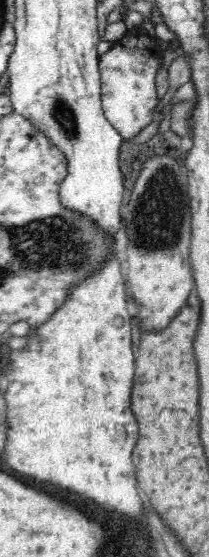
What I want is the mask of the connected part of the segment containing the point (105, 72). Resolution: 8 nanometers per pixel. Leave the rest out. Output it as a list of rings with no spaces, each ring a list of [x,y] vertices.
[[[142,24],[129,28],[114,42],[104,55],[100,56],[101,101],[105,117],[125,139],[133,138],[137,132],[152,122],[153,108],[158,103],[155,76],[163,63],[159,38],[152,28]]]

